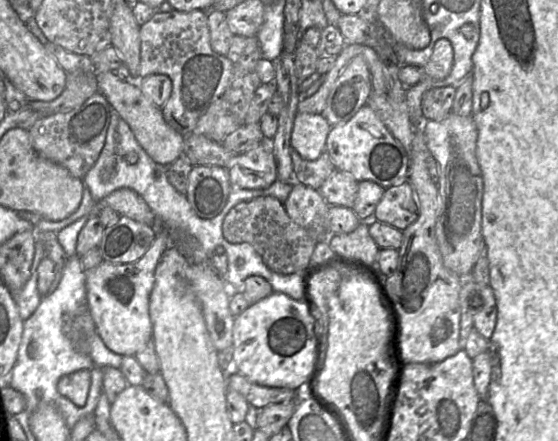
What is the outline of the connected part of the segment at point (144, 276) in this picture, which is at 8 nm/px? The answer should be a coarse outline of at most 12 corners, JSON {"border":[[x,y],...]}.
{"border":[[157,230],[138,261],[85,271],[88,308],[112,352],[152,339],[149,297],[172,244]]}

